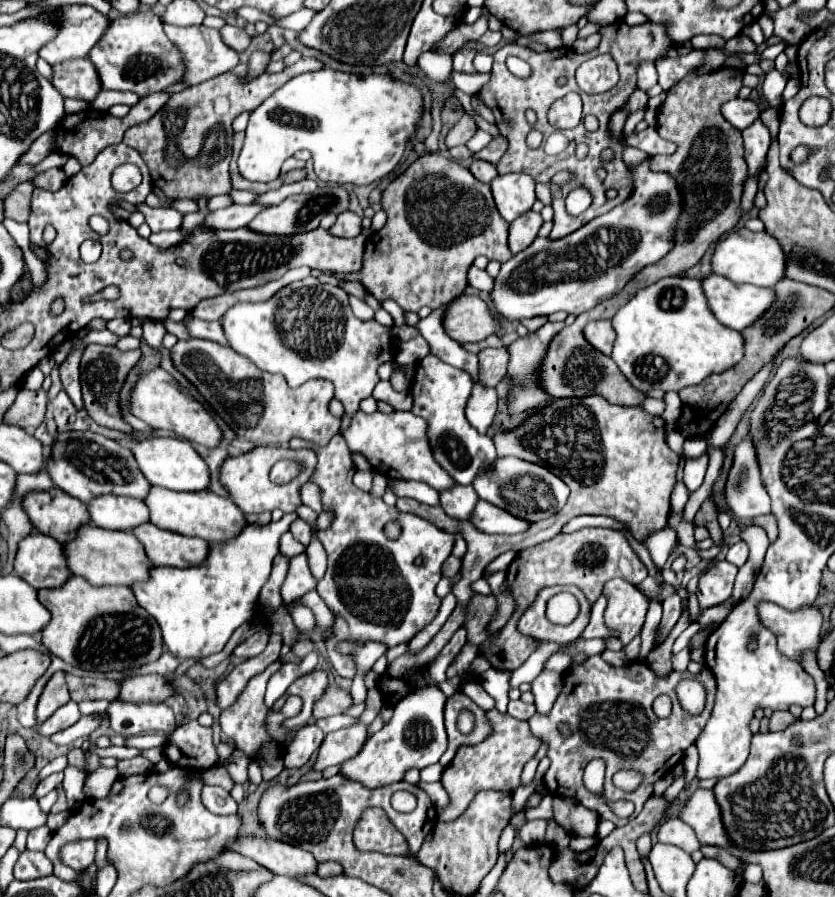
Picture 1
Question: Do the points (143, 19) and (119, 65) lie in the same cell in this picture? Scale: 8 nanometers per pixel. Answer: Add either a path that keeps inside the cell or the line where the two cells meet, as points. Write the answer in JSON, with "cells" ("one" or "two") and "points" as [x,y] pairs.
{"cells":"one","points":[[134,45]]}

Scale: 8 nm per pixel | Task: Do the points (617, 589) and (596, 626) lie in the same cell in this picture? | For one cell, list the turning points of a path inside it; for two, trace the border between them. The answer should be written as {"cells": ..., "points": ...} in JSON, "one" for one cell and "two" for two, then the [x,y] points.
{"cells":"two","points":[[603,594],[608,597],[608,605],[606,610],[604,610],[604,622],[608,628],[619,631],[621,634],[619,638]]}

